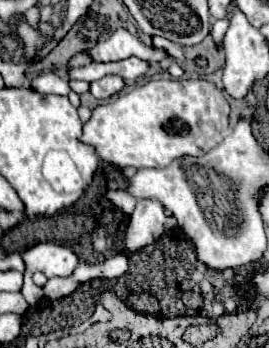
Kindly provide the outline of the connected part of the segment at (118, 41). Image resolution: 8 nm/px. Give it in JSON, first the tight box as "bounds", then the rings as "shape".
{"bounds":[85,29,153,61],"shape":[[[125,29],[115,31],[107,41],[101,41],[97,45],[93,45],[91,49],[85,49],[87,55],[91,55],[93,61],[121,61],[127,59],[131,55],[139,57],[139,59],[153,59],[153,49],[145,47],[139,37],[131,35]]]}

